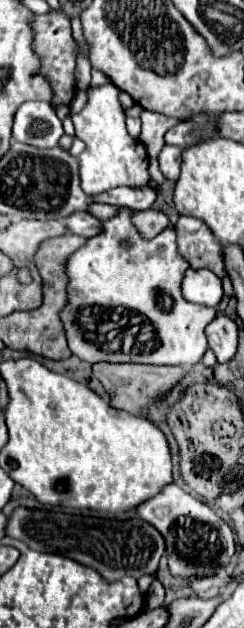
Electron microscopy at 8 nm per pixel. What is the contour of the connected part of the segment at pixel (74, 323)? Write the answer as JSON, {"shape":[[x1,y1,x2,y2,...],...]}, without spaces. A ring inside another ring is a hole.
{"shape":[[122,209,110,221,104,221,102,237,88,239,70,261,66,261,68,281,68,305,62,311,62,323,66,329,68,345,82,361,112,361,112,363,152,363,152,365,184,365,192,367,202,361,208,351,204,329,216,317,216,309,190,303,182,297,182,277,190,267,178,253,174,227,162,229,152,241,144,241,140,233,130,225,132,209]]}

